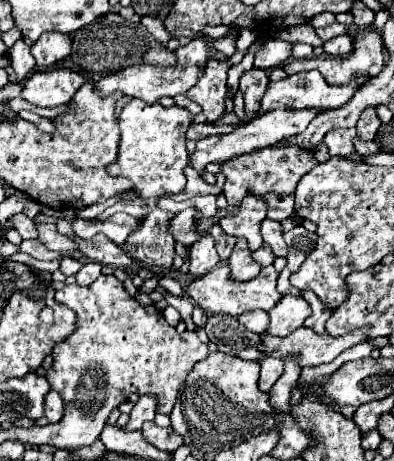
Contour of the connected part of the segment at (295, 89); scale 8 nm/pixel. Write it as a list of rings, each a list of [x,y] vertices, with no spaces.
[[[308,70],[308,72],[298,72],[298,74],[290,74],[278,82],[270,82],[268,90],[264,92],[264,98],[260,100],[260,114],[266,114],[270,110],[276,108],[286,108],[286,110],[302,110],[302,108],[310,108],[310,110],[330,110],[330,108],[338,108],[342,104],[346,104],[354,92],[366,82],[364,76],[344,84],[344,86],[330,86],[326,84],[324,76],[318,70]]]

